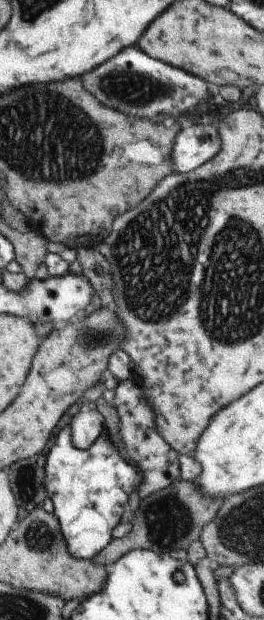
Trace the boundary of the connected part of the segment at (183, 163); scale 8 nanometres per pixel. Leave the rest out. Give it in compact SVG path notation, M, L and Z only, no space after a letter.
M191 124L175 137L172 165L177 173L190 173L209 162L220 151L218 128L210 124Z

